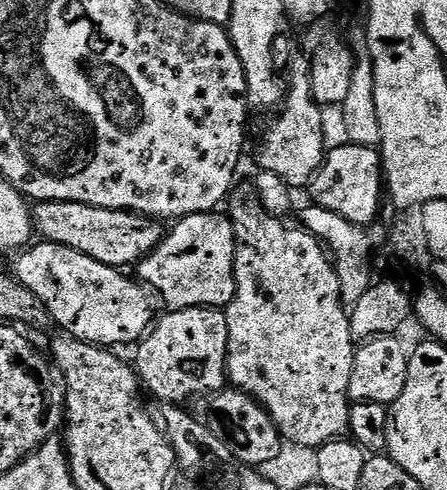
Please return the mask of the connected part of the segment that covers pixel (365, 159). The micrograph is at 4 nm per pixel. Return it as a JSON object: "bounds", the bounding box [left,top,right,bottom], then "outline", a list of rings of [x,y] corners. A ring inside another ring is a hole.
{"bounds":[310,142,386,226],"outline":[[[341,142],[341,144],[333,150],[333,152],[331,149],[331,151],[329,151],[327,155],[325,155],[324,165],[322,165],[322,167],[320,168],[320,172],[317,174],[315,178],[313,178],[312,183],[310,185],[310,193],[311,192],[313,198],[316,199],[313,201],[315,201],[315,203],[319,205],[319,207],[323,208],[325,213],[341,216],[341,218],[344,219],[344,221],[346,221],[347,224],[354,224],[357,226],[371,225],[373,221],[375,221],[372,219],[374,219],[375,216],[378,215],[380,212],[380,200],[382,204],[382,197],[385,195],[386,192],[386,185],[384,182],[384,161],[381,160],[379,151],[377,151],[376,148],[367,148],[366,146],[358,146],[357,144]]]}

